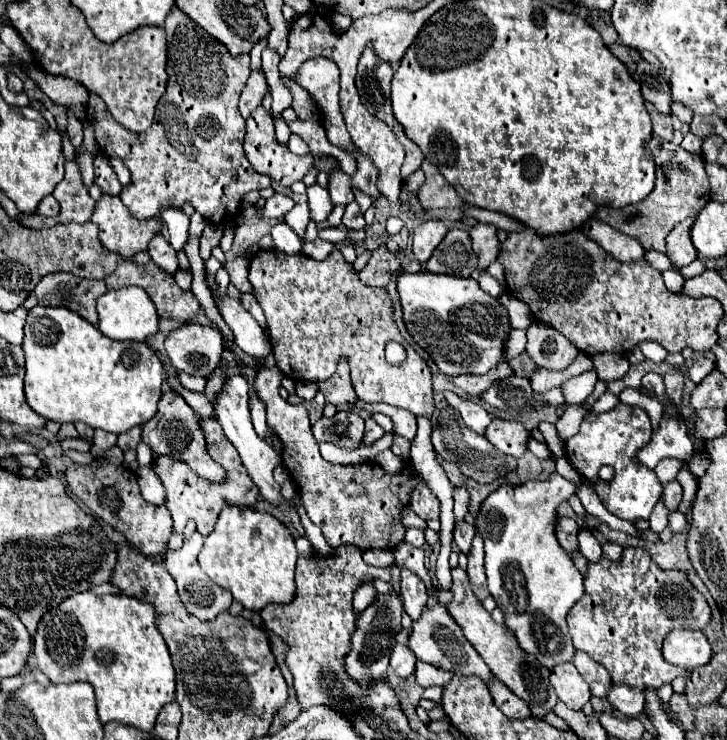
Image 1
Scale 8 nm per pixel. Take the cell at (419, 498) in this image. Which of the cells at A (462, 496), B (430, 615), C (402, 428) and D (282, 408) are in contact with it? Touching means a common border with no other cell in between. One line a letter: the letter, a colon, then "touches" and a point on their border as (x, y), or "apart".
A: apart
B: apart
C: apart
D: touches (411, 492)

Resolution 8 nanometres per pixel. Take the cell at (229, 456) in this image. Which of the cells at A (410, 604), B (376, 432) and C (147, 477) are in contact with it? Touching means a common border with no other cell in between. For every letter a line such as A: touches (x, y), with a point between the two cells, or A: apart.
A: apart
B: apart
C: touches (161, 482)

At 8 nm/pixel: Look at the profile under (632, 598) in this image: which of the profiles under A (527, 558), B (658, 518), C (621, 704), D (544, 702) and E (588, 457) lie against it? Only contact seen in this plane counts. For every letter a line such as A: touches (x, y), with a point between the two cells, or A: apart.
A: touches (568, 614)
B: apart
C: touches (629, 686)
D: apart
E: apart

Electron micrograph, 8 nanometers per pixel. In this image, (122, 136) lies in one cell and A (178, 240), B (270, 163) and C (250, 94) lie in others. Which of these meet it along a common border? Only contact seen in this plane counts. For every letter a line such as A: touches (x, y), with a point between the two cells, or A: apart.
A: touches (168, 208)
B: touches (248, 159)
C: touches (239, 97)

